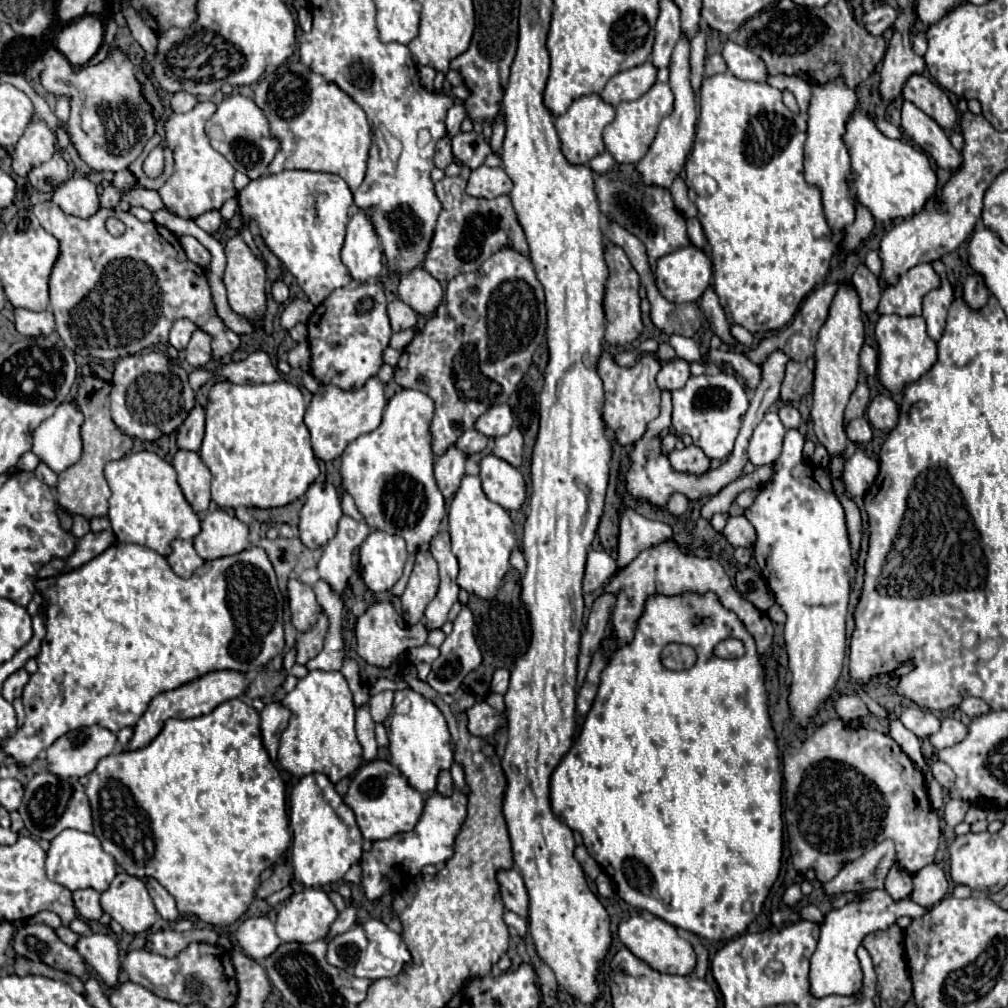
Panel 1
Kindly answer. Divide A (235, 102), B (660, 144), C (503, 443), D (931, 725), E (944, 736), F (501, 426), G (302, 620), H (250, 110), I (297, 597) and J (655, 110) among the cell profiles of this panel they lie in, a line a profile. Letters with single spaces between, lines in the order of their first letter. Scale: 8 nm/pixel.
A H
B
C
D
E
F
G I
J

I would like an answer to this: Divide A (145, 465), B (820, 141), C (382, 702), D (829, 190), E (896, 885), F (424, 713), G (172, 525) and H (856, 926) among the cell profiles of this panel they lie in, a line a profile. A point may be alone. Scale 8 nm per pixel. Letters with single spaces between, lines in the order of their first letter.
A G
B D
C
E
F
H

